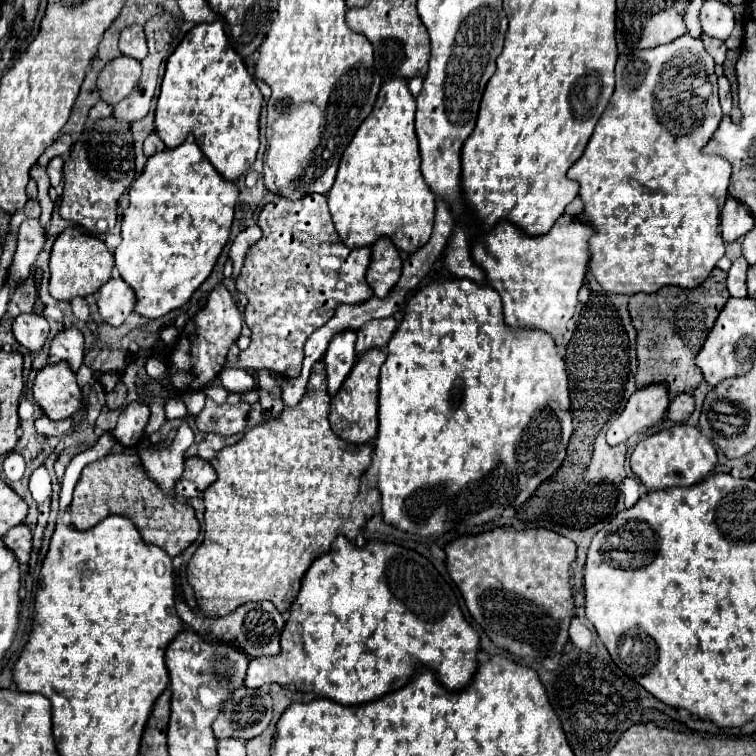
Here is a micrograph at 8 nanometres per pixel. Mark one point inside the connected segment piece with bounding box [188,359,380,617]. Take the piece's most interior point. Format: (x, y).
(283, 492)

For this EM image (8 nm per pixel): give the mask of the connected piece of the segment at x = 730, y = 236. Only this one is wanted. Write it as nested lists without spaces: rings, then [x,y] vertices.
[[[734,197],[726,199],[726,205],[722,209],[722,235],[724,241],[736,241],[740,237],[744,237],[750,229],[754,227],[754,219],[750,215],[750,211],[736,201]]]

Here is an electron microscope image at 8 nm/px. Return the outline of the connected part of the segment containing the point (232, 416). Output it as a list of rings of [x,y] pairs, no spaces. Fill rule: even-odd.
[[[210,397],[206,399],[204,409],[196,417],[196,427],[204,433],[220,433],[220,435],[234,435],[240,433],[246,425],[246,413],[250,405],[216,405]]]

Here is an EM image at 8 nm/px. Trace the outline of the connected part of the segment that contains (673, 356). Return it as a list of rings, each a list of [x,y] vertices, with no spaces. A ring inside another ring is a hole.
[[[718,267],[700,287],[694,289],[664,287],[652,295],[632,295],[628,307],[638,331],[638,387],[666,383],[672,399],[680,393],[694,391],[702,381],[702,371],[696,367],[694,357],[708,337],[728,297],[730,293],[726,289],[726,273]]]

